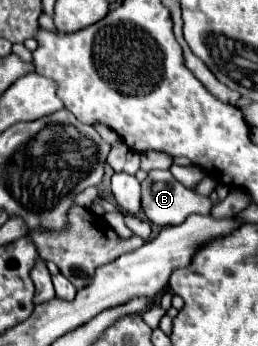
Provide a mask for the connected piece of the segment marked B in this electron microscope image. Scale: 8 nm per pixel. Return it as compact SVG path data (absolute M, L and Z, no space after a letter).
M152 170L142 182L142 210L158 226L182 224L190 214L210 214L212 202L180 184L170 170Z

